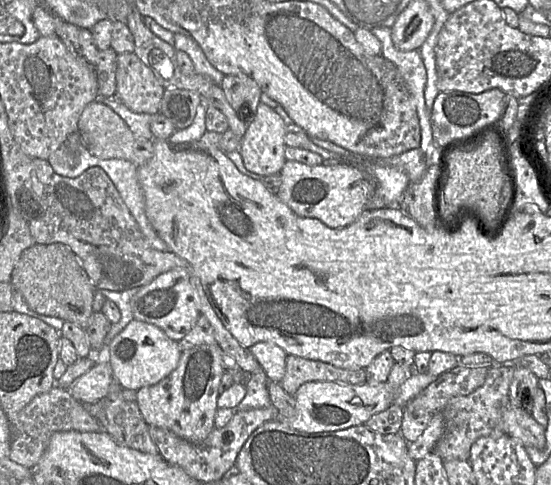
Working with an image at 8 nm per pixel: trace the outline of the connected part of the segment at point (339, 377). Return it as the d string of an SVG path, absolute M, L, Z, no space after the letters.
M288 354L281 387L290 395L294 395L303 383L310 381L363 384L366 382L366 372L363 368L348 370L323 361Z

